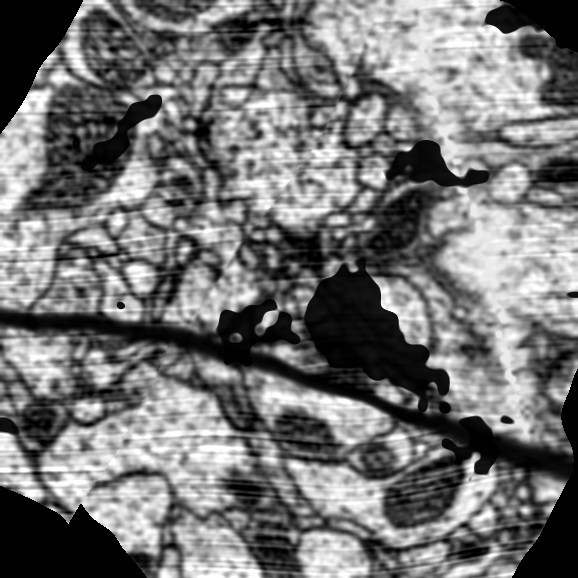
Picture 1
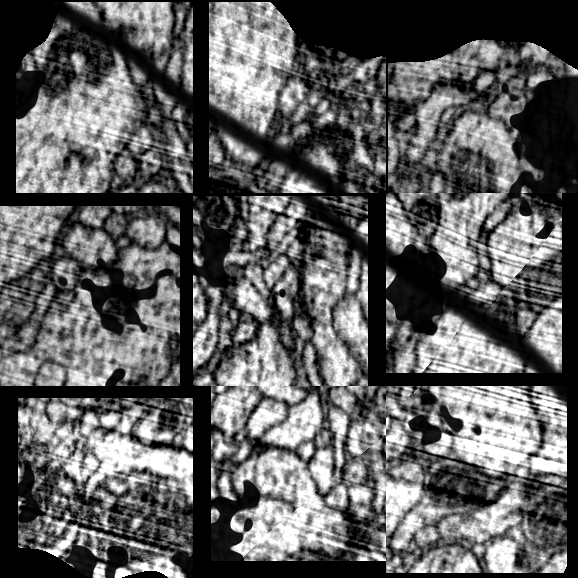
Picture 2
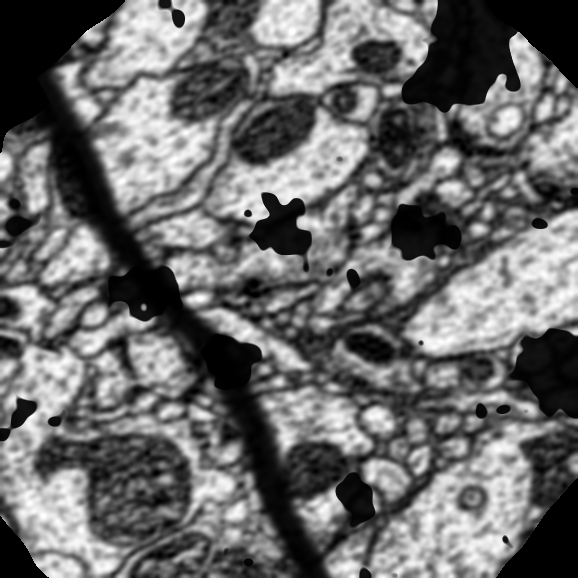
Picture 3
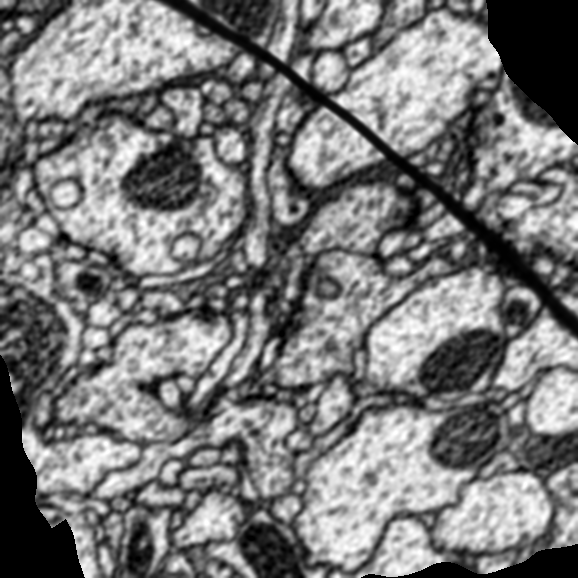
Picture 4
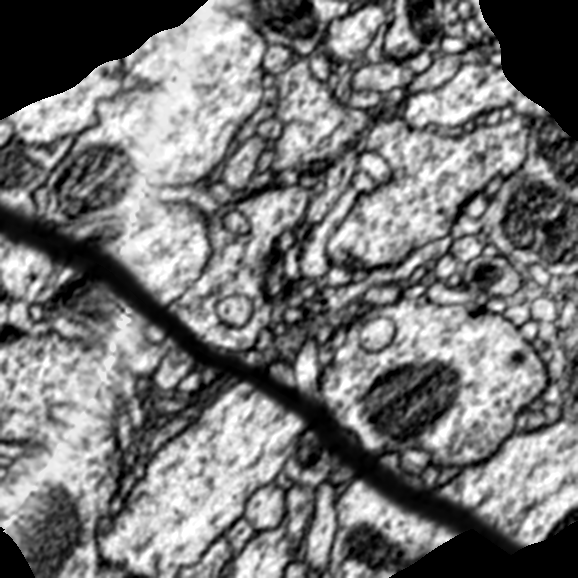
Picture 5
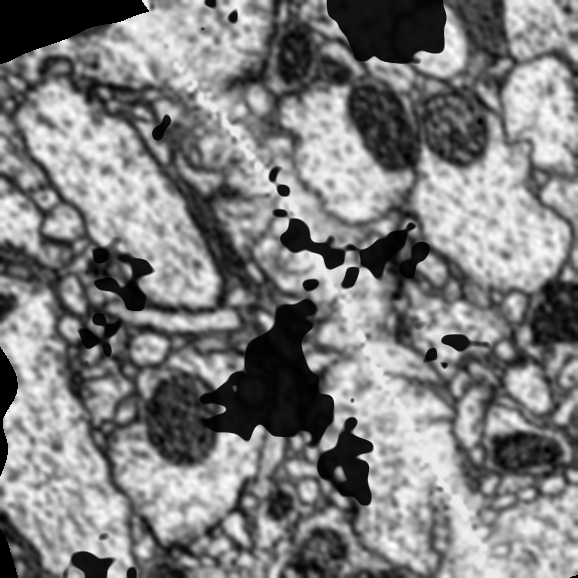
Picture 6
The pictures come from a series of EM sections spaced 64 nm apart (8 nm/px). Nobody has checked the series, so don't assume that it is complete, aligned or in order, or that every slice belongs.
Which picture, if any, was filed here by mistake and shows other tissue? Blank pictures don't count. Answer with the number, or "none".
none

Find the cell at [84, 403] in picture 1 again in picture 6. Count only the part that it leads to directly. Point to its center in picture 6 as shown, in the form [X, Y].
[515, 307]

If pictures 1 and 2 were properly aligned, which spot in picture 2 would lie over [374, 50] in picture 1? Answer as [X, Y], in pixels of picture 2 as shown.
[24, 253]

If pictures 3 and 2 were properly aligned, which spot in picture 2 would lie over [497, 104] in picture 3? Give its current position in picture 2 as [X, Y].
[402, 79]

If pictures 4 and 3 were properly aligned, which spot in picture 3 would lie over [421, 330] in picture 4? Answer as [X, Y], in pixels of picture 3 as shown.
[288, 177]

